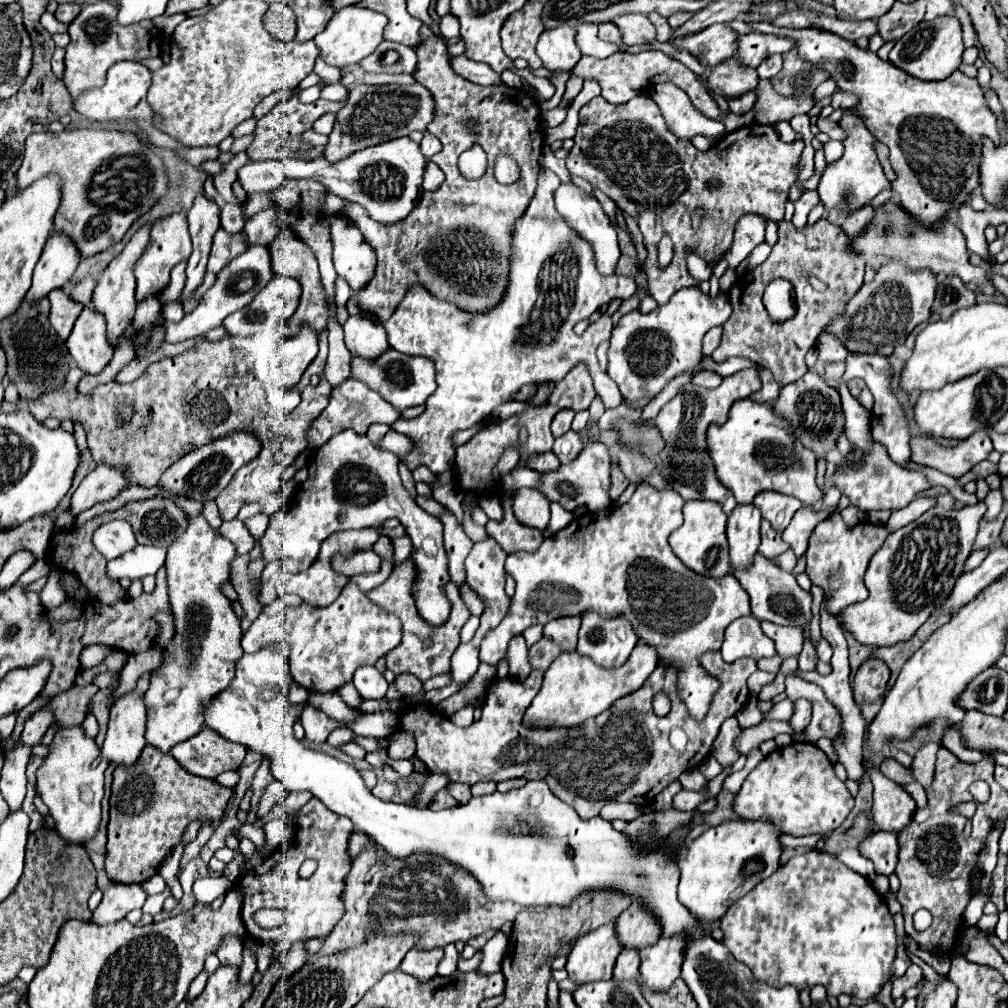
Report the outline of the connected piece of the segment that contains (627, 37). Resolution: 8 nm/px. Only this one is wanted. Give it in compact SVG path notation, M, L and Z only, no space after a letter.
M631 14L631 16L619 16L613 20L623 32L623 42L629 46L645 46L651 42L657 42L657 30L649 22L645 14Z

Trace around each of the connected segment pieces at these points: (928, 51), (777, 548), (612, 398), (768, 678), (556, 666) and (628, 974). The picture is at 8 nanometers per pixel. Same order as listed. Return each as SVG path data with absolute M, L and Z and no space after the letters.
M937 16L931 22L923 20L897 40L889 52L889 60L919 80L943 80L961 64L961 54L965 50L961 34L961 22L955 16Z
M763 520L761 522L761 546L759 546L759 554L767 556L767 558L777 558L787 548L789 548L789 544L781 540L781 534L775 532L767 520Z
M541 170L537 180L535 196L531 198L527 210L523 216L517 218L517 222L511 226L511 256L509 256L509 282L505 288L505 296L489 310L485 312L471 312L463 310L457 304L437 298L429 290L425 290L423 284L413 284L401 304L395 308L391 318L383 322L389 346L403 354L411 356L429 356L435 362L437 370L437 390L427 398L423 414L417 418L405 420L399 418L395 424L399 424L401 433L411 436L417 442L417 448L407 454L400 461L409 470L415 470L417 466L425 464L431 468L433 474L441 474L453 466L453 444L451 434L455 430L471 428L483 420L489 418L489 414L503 406L505 402L511 402L513 396L519 392L525 384L543 384L543 382L559 382L565 378L565 374L575 368L577 364L585 364L589 368L589 374L593 378L597 394L601 394L605 408L619 406L623 400L617 384L609 380L607 374L601 378L601 368L597 360L597 346L603 340L611 338L613 323L611 317L602 316L598 321L591 323L583 332L583 336L577 336L573 332L573 326L589 318L597 308L603 304L609 304L613 298L631 298L635 292L635 280L629 276L599 276L595 264L593 264L593 250L587 242L583 242L571 228L567 228L565 220L559 216L553 204L553 192L559 186L559 178L551 170Z
M755 670L755 672L749 676L749 680L747 680L747 686L749 686L749 690L751 690L753 694L759 694L759 690L761 690L765 684L773 682L773 680L775 680L775 676L777 676L777 674L763 672L763 670Z
M637 644L631 652L629 660L615 670L597 668L593 660L581 656L579 652L563 652L559 654L551 666L545 670L543 686L531 706L525 710L523 726L527 728L575 728L585 720L599 716L607 710L615 700L625 694L637 692L649 674L657 668L657 656L653 656L653 648L645 648L645 644Z
M623 950L615 962L613 980L635 980L639 968L639 952L637 950Z

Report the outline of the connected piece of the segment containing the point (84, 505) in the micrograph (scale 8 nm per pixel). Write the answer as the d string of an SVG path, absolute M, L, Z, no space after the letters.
M101 464L93 472L89 472L83 478L83 482L79 484L79 488L73 492L69 512L73 516L77 516L77 514L85 512L87 508L91 508L93 504L107 500L109 492L113 492L113 496L117 496L127 486L129 486L129 482L119 468Z

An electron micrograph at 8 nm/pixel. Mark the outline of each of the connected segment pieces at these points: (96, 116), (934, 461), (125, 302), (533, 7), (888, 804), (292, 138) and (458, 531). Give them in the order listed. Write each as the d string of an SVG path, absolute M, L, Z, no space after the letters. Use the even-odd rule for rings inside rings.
M117 62L107 72L107 82L97 88L83 92L77 100L73 100L75 110L87 116L93 122L107 122L107 120L149 120L155 124L159 120L153 108L147 104L147 90L151 88L151 70L139 62Z
M975 432L969 440L959 442L955 448L943 448L929 436L911 440L911 458L919 464L937 468L945 474L965 474L973 464L987 458L993 450L991 436L987 432Z
M147 222L145 226L141 226L133 236L131 240L127 242L127 246L123 248L121 254L117 254L113 258L113 262L105 268L101 280L97 282L95 290L93 290L93 302L91 302L91 308L97 308L101 314L105 314L105 320L109 324L109 340L113 346L117 346L119 338L123 336L123 330L127 328L127 324L131 322L133 314L135 314L135 276L133 276L133 268L137 264L137 260L141 258L143 250L147 248L149 244L149 232L153 228L155 222Z
M527 2L521 10L513 12L501 26L501 40L503 40L505 54L513 60L525 58L533 70L543 66L535 52L537 40L543 32L543 24L539 18L541 10L543 10L543 4Z
M871 770L873 780L873 820L879 826L887 826L883 830L901 832L913 818L917 804L913 796L897 782L889 780L881 772ZM897 826L897 828L891 828Z
M297 94L293 98L287 98L287 100L279 102L267 116L263 116L257 122L255 140L247 148L249 158L251 160L267 160L267 158L287 160L287 158L297 158L297 150L307 150L309 148L307 144L301 142L301 134L305 130L313 128L313 122L319 120L323 114L341 110L343 106L345 106L345 102L327 102L327 100L317 100L313 104L301 104L297 100Z
M451 513L439 517L443 524L443 544L449 558L449 576L461 586L465 582L465 558L473 546L471 538L463 532L463 528Z

